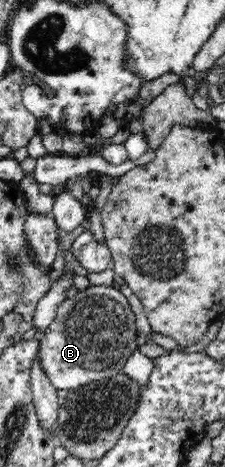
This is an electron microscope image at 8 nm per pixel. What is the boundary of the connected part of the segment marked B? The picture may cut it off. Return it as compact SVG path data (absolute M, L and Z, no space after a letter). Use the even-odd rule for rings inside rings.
M91 285L72 298L67 297L43 333L37 354L56 390L74 390L123 372L125 363L138 349L137 337L141 332L135 320L129 300L117 287Z

